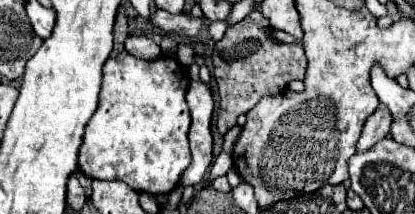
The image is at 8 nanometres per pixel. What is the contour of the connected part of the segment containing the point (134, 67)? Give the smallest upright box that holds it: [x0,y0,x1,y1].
[79,51,191,193]

